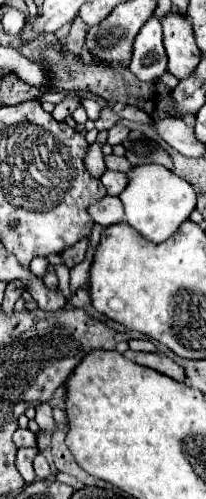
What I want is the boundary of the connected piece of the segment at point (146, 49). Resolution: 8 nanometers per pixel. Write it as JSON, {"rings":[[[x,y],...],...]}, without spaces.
{"rings":[[[151,17],[135,37],[129,69],[141,81],[155,81],[167,71],[167,55],[161,39],[161,23],[157,17]]]}

